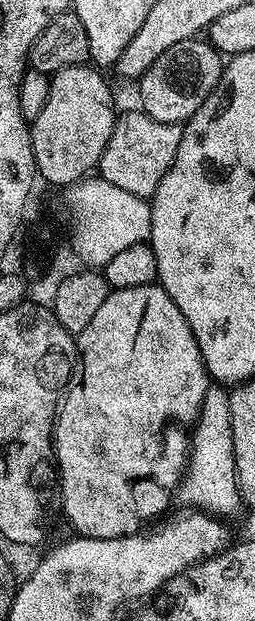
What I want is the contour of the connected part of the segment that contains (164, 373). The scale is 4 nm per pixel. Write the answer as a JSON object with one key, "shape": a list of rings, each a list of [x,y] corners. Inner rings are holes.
{"shape":[[[156,283],[145,287],[125,287],[124,289],[111,289],[108,292],[105,303],[93,315],[89,327],[77,335],[77,361],[81,366],[81,372],[77,380],[64,392],[61,404],[57,410],[55,428],[53,430],[53,457],[57,462],[57,472],[61,482],[61,496],[63,507],[61,510],[65,521],[75,528],[74,532],[80,537],[89,539],[117,539],[118,537],[133,537],[140,532],[139,529],[146,521],[154,517],[162,518],[167,508],[171,505],[171,496],[175,488],[180,488],[189,466],[192,433],[199,419],[199,413],[203,410],[203,400],[209,388],[207,368],[201,359],[201,351],[197,347],[197,339],[185,323],[185,315],[177,308],[177,303],[169,299],[169,295],[163,286]]]}

